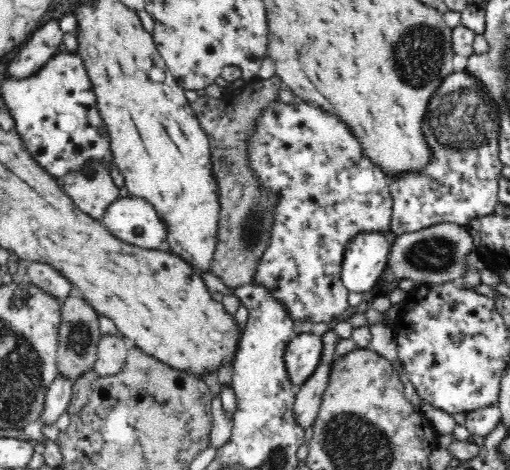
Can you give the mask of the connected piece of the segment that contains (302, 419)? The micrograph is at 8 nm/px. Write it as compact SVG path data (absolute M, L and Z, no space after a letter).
M334 328L329 329L322 335L324 342L324 353L322 361L317 367L315 373L295 392L295 402L292 408L295 424L301 427L303 431L308 431L313 427L318 410L320 409L321 397L324 389L328 385L328 375L332 369L332 362L335 341L340 338L336 335Z

